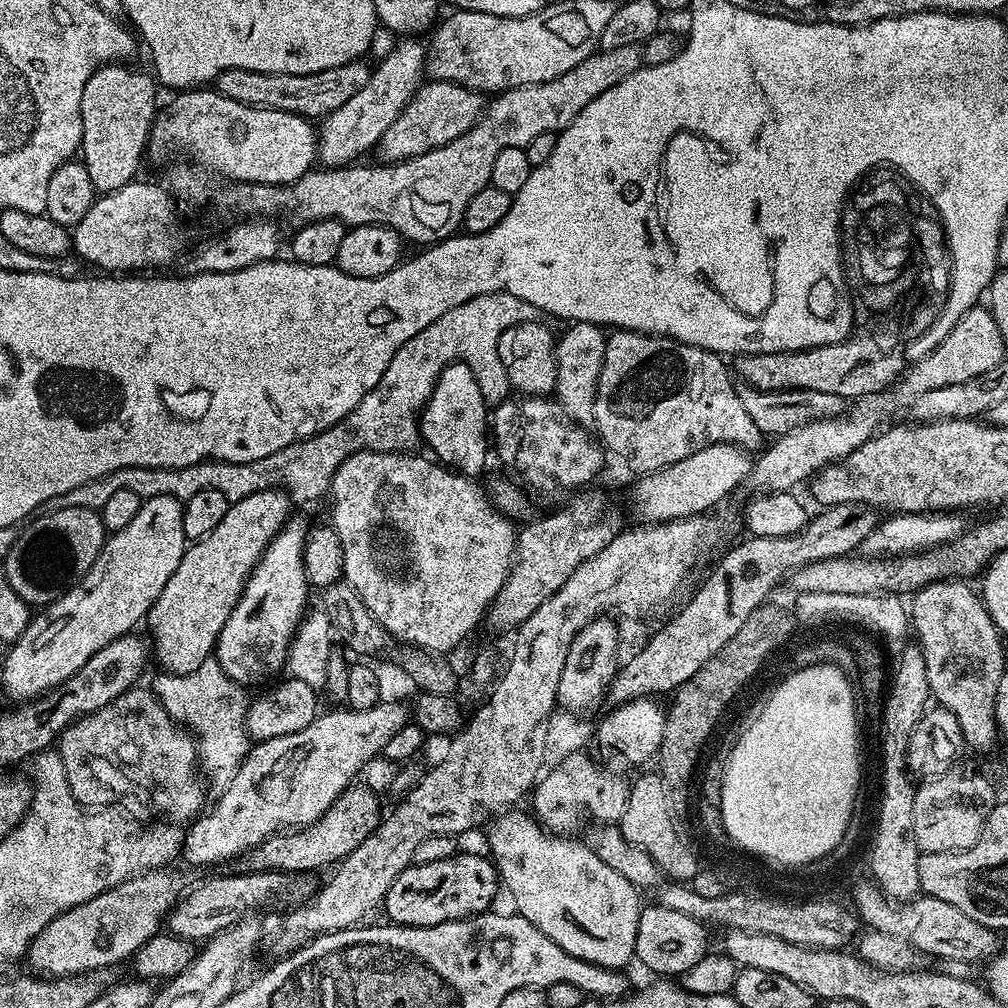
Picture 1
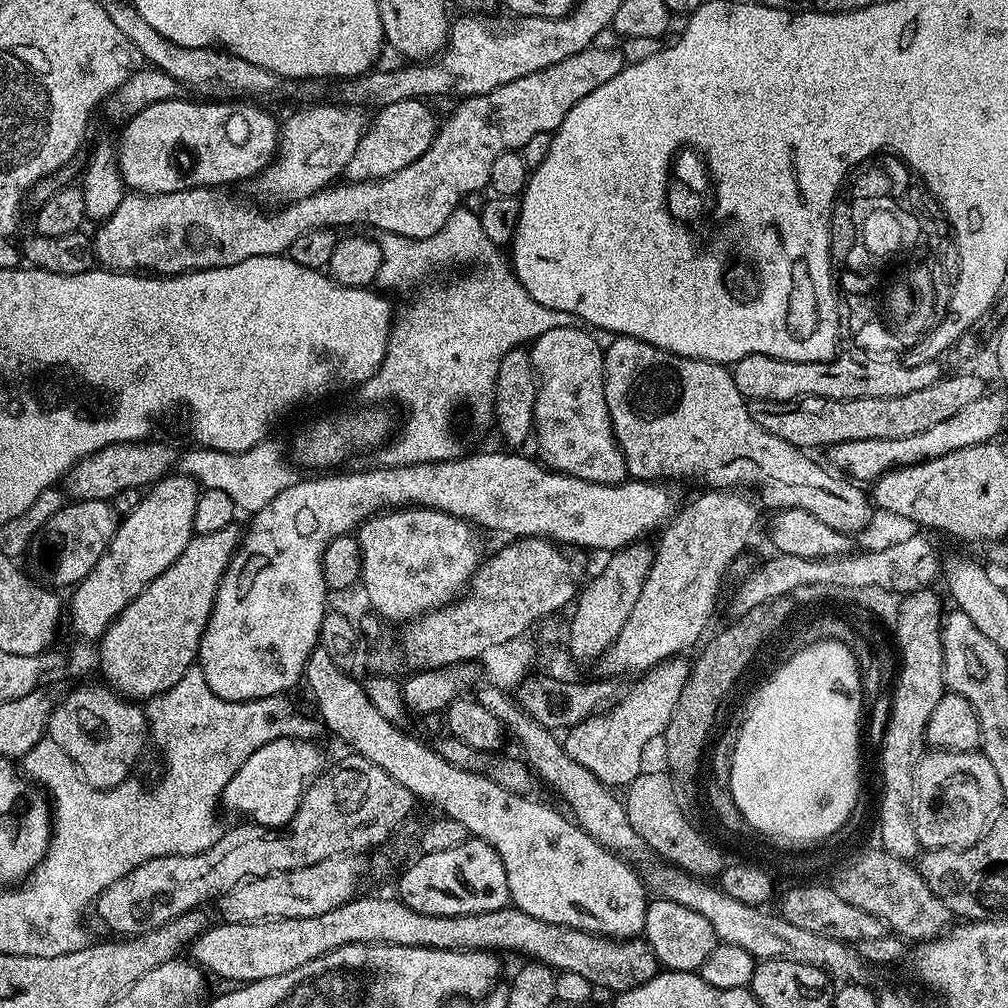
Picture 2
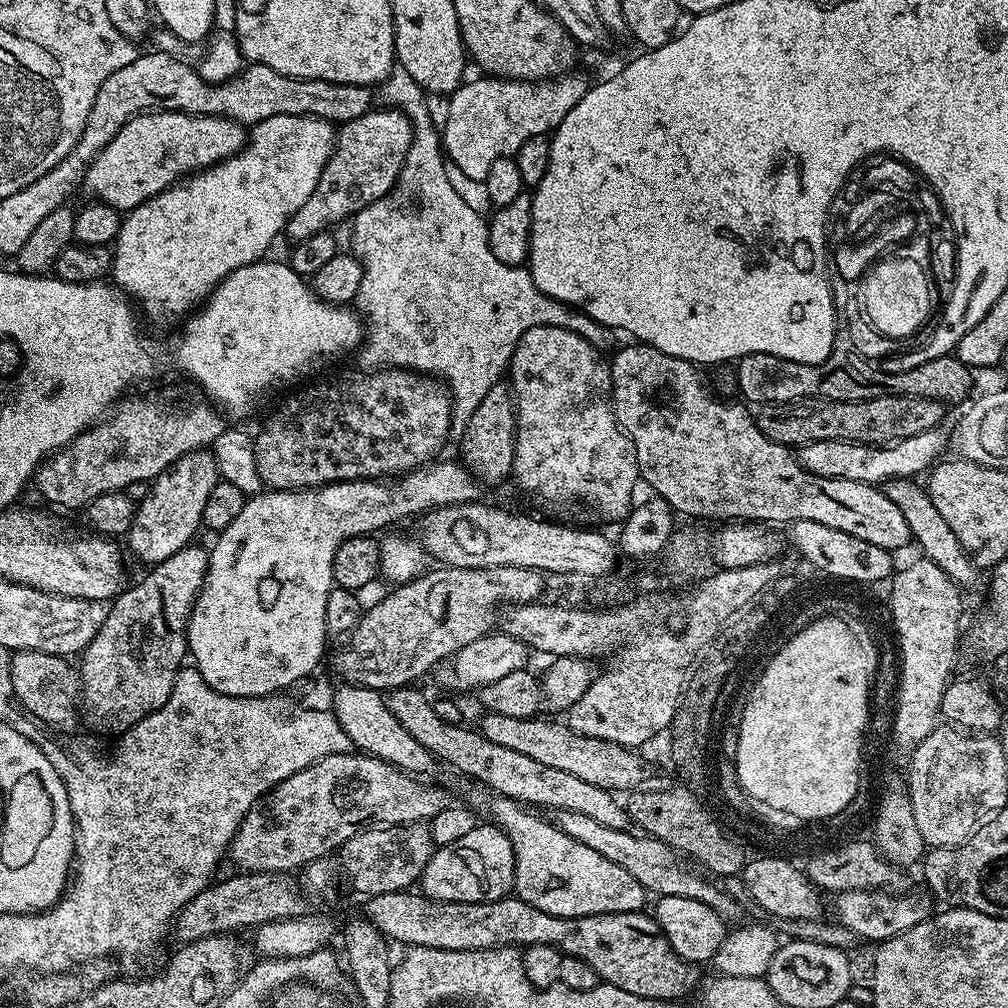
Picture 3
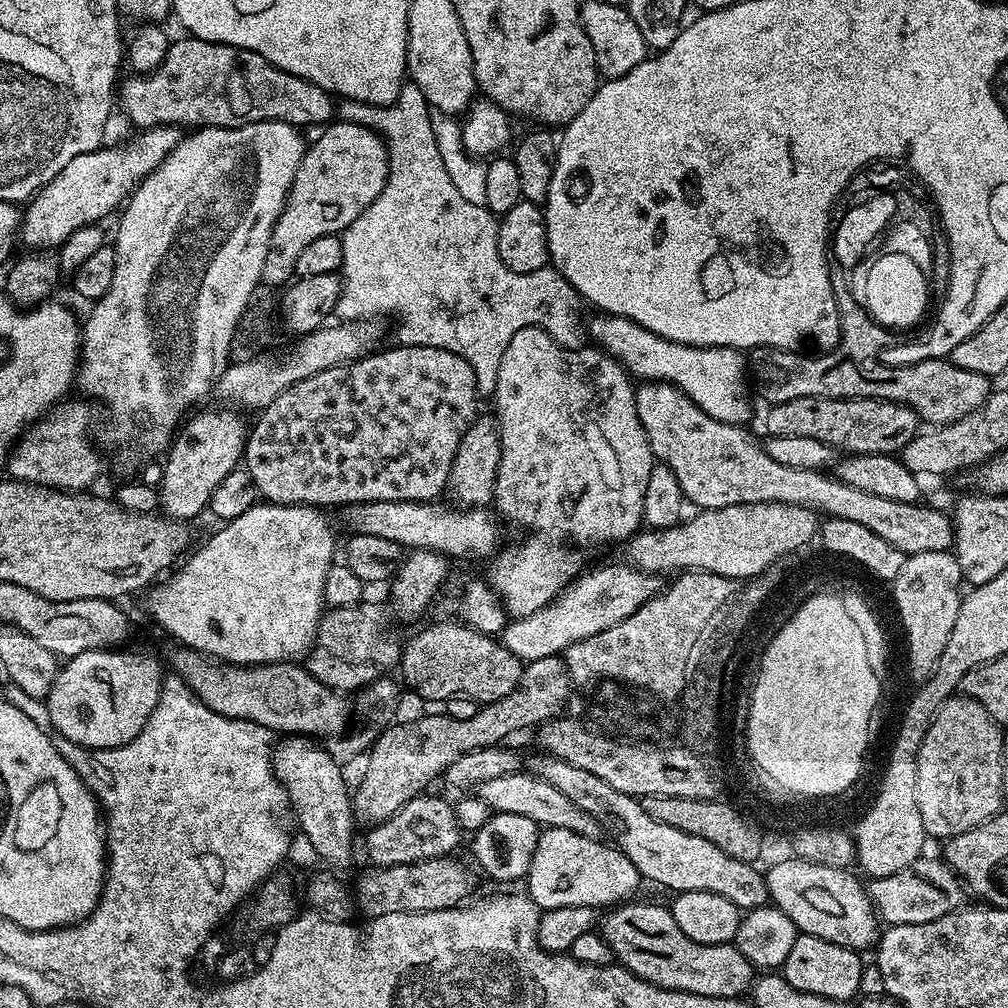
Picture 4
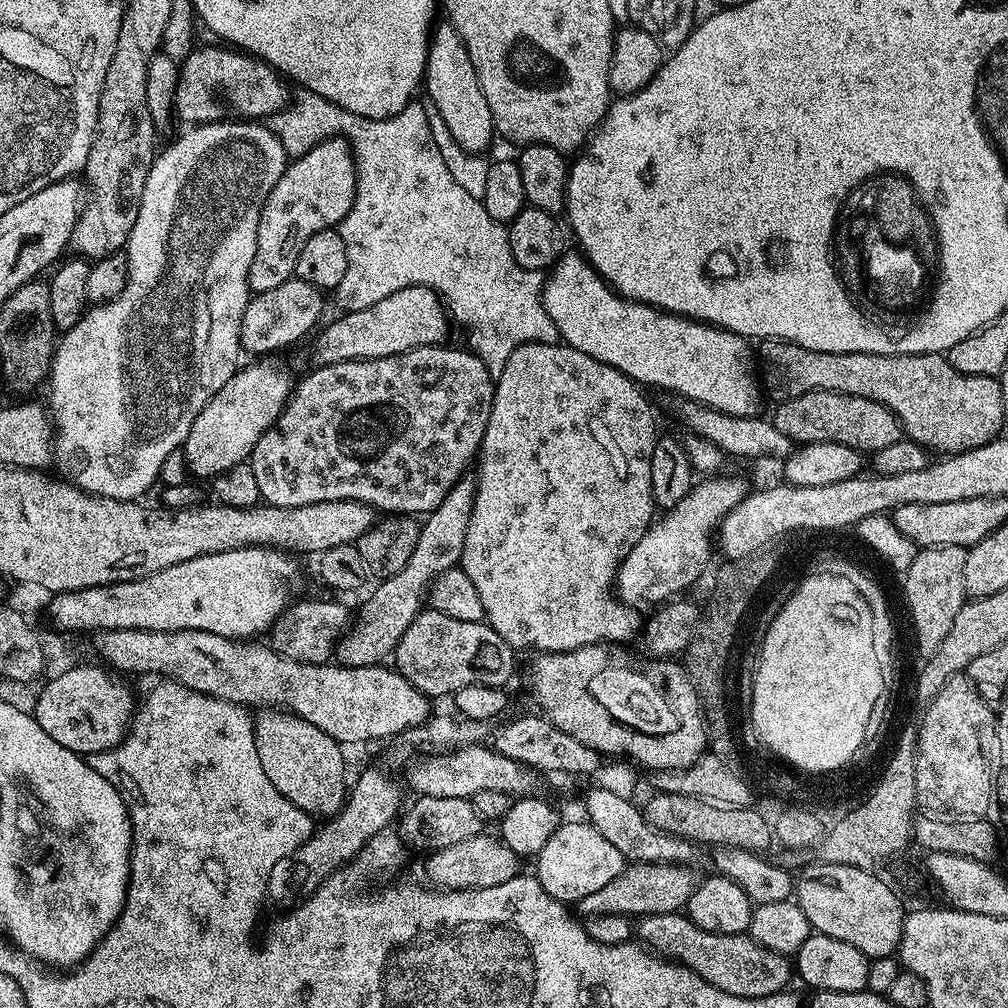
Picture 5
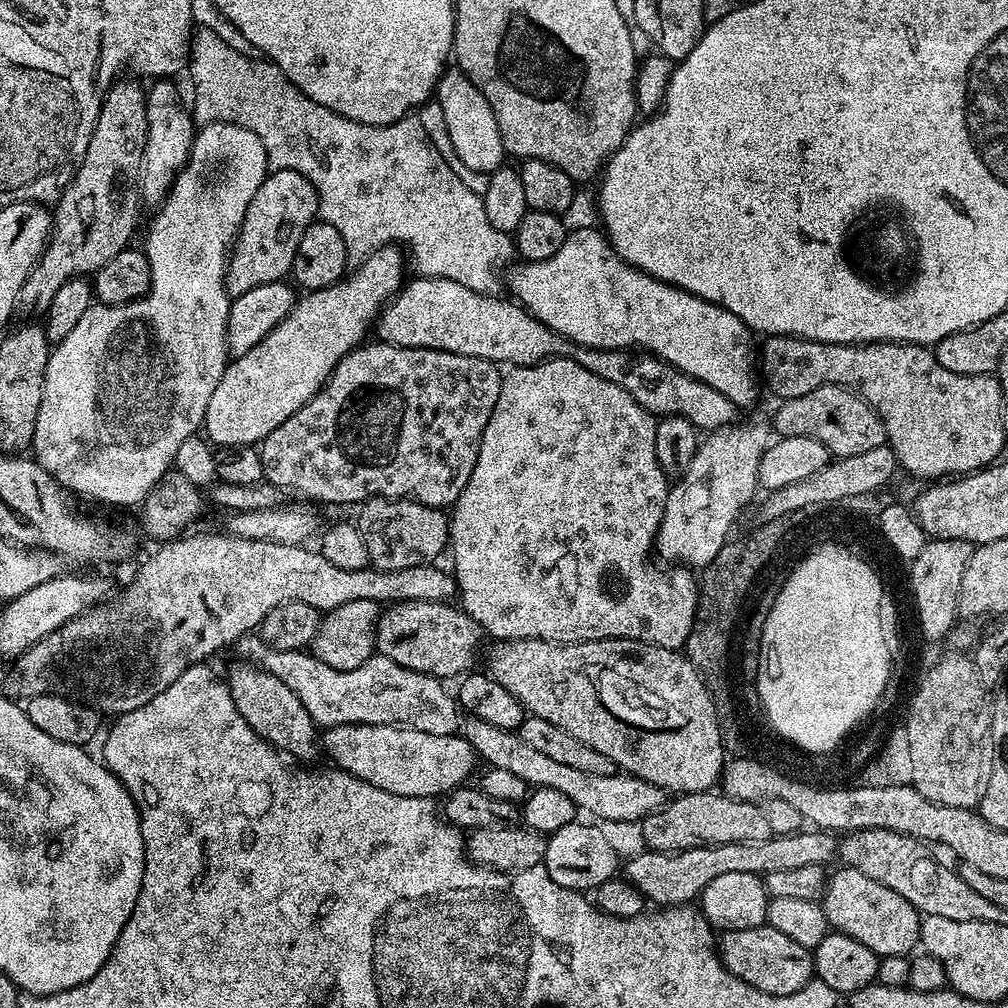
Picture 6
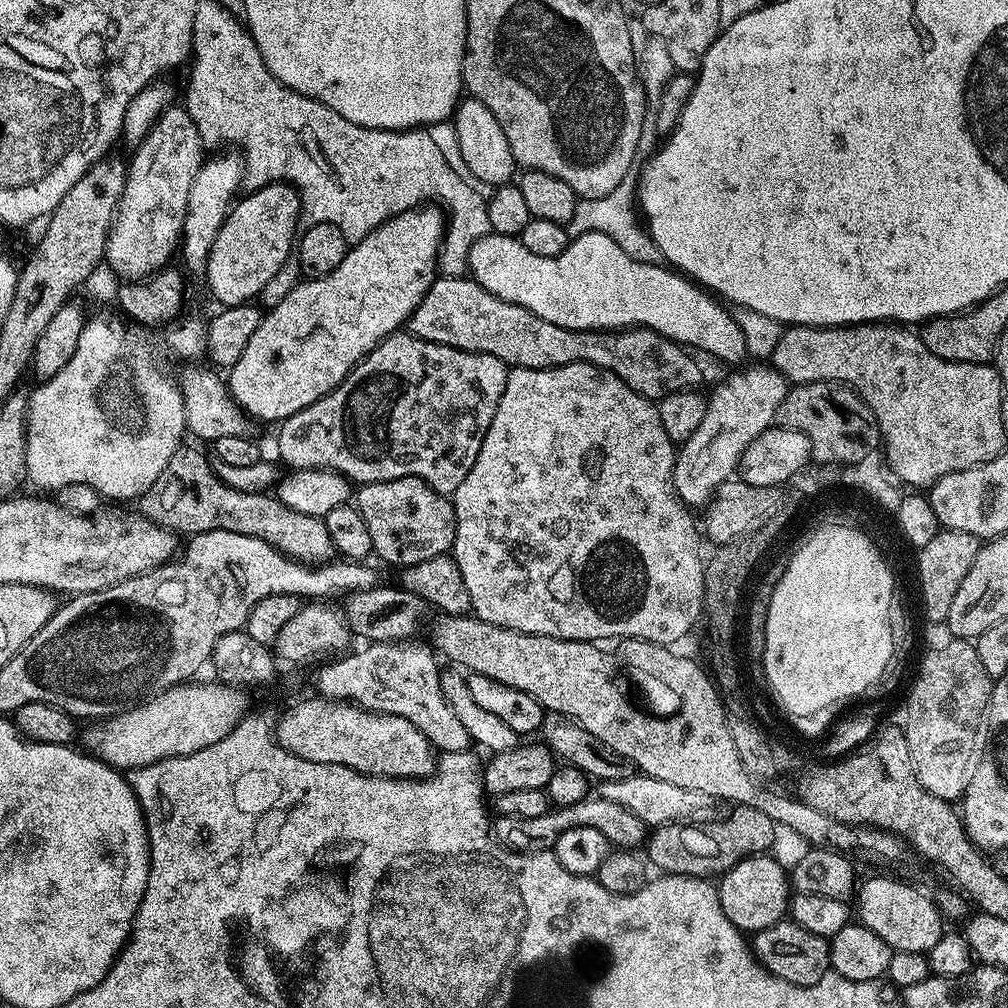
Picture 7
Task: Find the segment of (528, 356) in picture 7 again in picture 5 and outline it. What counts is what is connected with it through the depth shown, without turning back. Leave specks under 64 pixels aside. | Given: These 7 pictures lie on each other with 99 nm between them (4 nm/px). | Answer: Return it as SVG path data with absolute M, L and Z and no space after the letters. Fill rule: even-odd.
M426 286L394 290L394 294L382 298L382 302L374 302L374 306L366 306L366 310L345 312L345 316L338 317L333 324L325 323L319 329L320 337L312 348L317 365L390 358L408 352L411 348L440 346L447 341L444 339L448 336L450 316L446 305L433 288ZM676 398L673 401L672 408L676 411L677 418L689 428L687 431L713 444L725 457L745 456L748 460L764 460L769 456L770 459L780 462L794 451L794 442L786 438L782 430L775 428L771 419L764 417L763 420L763 415L731 416L702 406L693 400Z

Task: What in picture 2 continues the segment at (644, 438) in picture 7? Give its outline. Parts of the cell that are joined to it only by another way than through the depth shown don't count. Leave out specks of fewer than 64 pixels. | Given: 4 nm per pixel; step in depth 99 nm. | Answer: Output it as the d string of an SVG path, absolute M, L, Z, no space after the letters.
M583 327L546 330L546 334L535 337L530 344L532 366L536 370L536 405L534 406L534 444L540 447L539 463L545 468L561 472L586 482L620 484L629 479L628 467L610 422L610 414L604 397L604 349L594 342L591 331Z

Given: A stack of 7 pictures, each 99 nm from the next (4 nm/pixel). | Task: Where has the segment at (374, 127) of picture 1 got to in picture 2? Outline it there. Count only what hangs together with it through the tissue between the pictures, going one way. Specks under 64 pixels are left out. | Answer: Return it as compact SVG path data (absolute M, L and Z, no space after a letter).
M316 102L311 106L300 106L304 108L300 108L290 115L286 122L283 121L276 156L272 163L265 166L263 172L255 177L254 185L256 184L258 195L265 196L268 200L276 200L272 202L287 202L306 198L319 188L329 187L339 177L336 175L339 172L341 175L347 169L350 158L354 158L354 150L358 150L358 142L366 127L366 116L363 116L365 113L359 108L345 106L339 102L320 103L324 102Z

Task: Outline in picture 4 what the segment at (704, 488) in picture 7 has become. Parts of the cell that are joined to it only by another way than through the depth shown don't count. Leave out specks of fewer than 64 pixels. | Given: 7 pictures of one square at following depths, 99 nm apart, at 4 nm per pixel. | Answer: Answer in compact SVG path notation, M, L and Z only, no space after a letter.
M627 562L619 563L596 568L593 572L585 571L542 610L505 624L502 633L504 648L515 654L521 662L560 656L574 640L585 640L630 618L638 606L660 591L662 581L659 575L639 572Z

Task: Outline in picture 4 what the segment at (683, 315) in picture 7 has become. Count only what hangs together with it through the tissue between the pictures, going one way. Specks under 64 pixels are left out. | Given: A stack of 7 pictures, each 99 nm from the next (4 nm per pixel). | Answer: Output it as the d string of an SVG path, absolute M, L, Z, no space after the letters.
M596 314L586 324L586 332L593 345L607 352L625 372L637 381L662 380L673 384L694 406L718 422L747 425L752 416L753 393L750 391L750 373L746 356L738 348L695 348L670 342L625 316Z

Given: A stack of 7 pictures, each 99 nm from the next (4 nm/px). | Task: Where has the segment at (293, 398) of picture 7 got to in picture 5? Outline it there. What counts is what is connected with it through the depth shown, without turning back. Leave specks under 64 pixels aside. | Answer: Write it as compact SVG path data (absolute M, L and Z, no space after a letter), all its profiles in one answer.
M260 358L237 368L226 386L222 386L222 390L202 406L198 418L194 418L194 426L190 426L190 434L186 434L182 445L187 471L193 477L211 478L230 466L245 463L258 438L280 417L284 403L292 395L294 379L282 365L270 361Z

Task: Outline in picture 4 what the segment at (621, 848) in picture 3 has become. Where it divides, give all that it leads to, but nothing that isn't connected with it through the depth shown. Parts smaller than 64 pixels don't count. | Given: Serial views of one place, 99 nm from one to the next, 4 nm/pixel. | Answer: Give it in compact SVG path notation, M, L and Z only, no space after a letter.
M517 770L510 774L502 774L498 778L490 778L479 785L478 794L491 808L493 813L505 812L506 814L522 814L522 818L530 818L541 829L557 828L558 830L574 830L574 834L582 834L591 840L599 840L602 836L602 829L586 810L574 806L562 790L555 789L542 777L533 774L531 771Z

